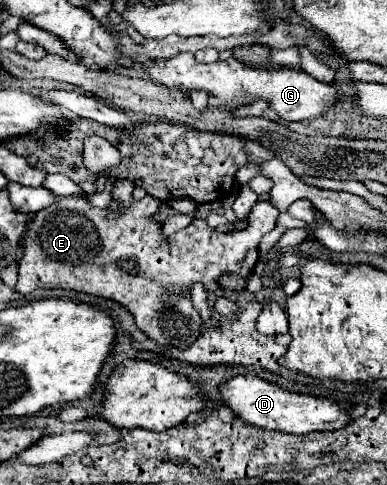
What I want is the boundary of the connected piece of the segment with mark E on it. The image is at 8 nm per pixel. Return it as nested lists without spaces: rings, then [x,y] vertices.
[[[118,180],[112,186],[112,198],[124,204],[122,214],[112,214],[106,208],[94,208],[80,196],[60,196],[56,204],[40,210],[32,218],[30,230],[26,234],[24,256],[20,258],[20,266],[18,266],[20,278],[16,290],[20,294],[30,294],[36,288],[62,288],[62,290],[76,290],[76,292],[114,300],[132,314],[136,326],[158,346],[186,350],[202,332],[200,314],[194,310],[188,298],[190,284],[202,282],[212,292],[210,278],[220,278],[222,274],[236,274],[240,278],[248,278],[258,260],[258,242],[264,234],[276,228],[276,218],[280,212],[274,208],[270,200],[264,200],[252,208],[248,216],[248,228],[242,232],[220,234],[212,230],[206,224],[206,220],[194,218],[188,228],[172,236],[160,236],[162,224],[156,222],[152,214],[158,211],[161,201],[152,196],[146,196],[140,202],[134,200],[132,186],[134,184],[130,180]]]

